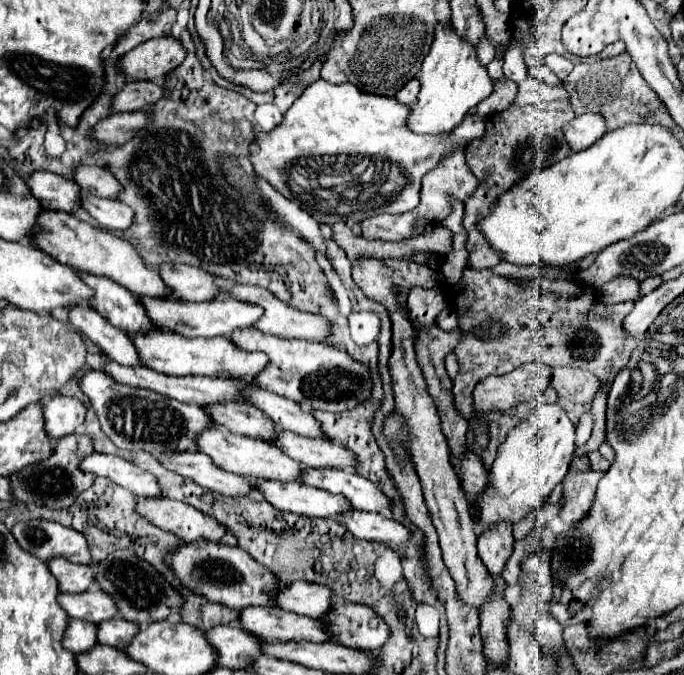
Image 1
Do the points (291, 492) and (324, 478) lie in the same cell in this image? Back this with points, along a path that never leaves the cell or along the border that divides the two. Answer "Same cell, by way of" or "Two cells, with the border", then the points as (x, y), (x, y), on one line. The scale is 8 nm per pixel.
Two cells, with the border (297, 481), (299, 484), (304, 484), (308, 487), (328, 491), (332, 495), (341, 495), (341, 498), (346, 499), (353, 508)

